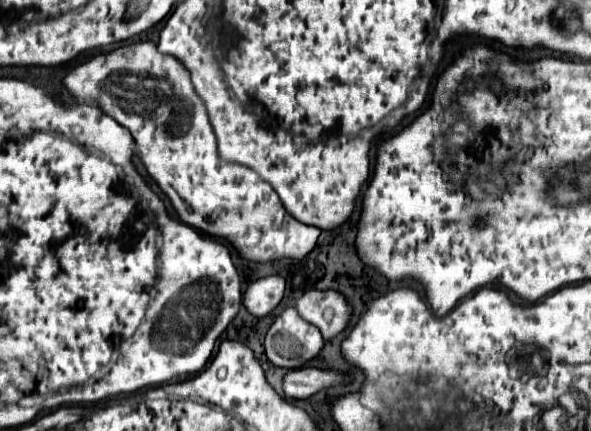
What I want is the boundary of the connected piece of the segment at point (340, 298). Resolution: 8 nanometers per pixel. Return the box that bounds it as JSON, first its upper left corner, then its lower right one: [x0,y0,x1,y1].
[295,290,351,340]

